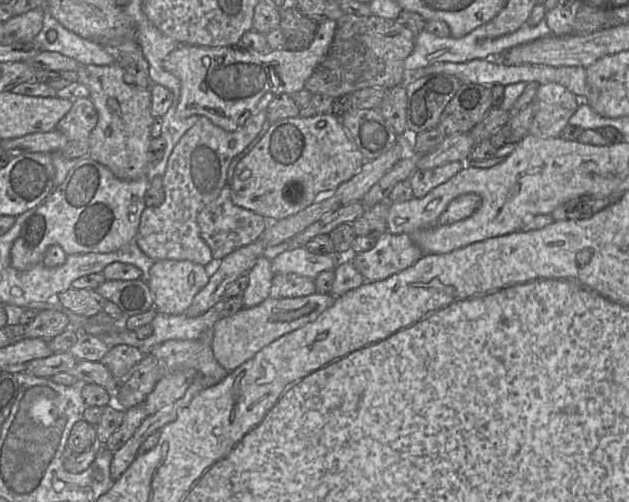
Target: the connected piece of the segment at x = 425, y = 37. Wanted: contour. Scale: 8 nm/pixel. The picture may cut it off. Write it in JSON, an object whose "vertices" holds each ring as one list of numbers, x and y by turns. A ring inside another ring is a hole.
{"vertices":[[544,19,536,26,529,26,525,23,515,32,495,39,487,35,485,25,479,26,460,38,454,38,452,36,438,37,424,29,415,37,413,51,405,59,403,65,404,69,413,70,439,62,463,63,474,59,495,59,514,46,533,42,551,35,551,30]]}

